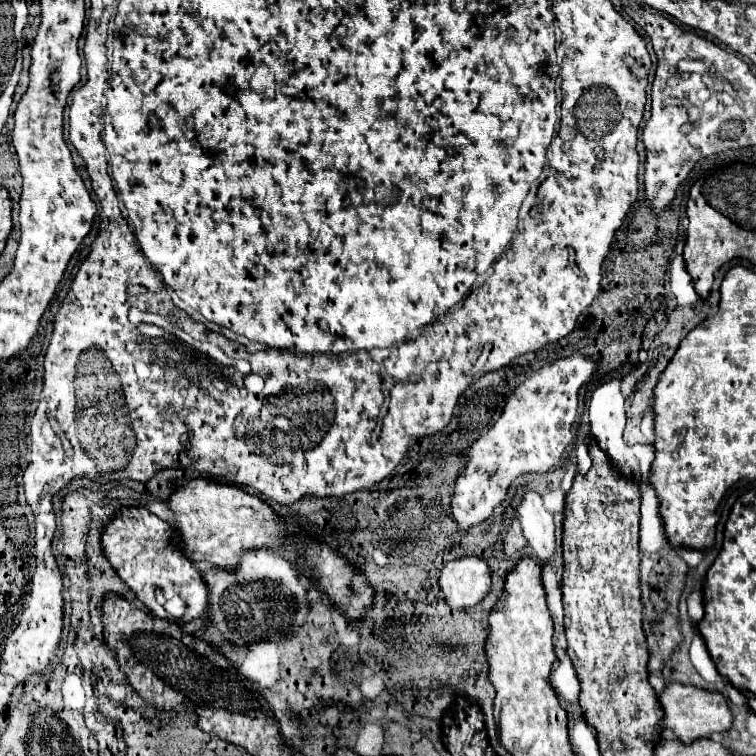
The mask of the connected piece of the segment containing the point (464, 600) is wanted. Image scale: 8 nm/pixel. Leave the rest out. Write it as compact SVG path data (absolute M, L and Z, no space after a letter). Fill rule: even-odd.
M460 557L442 567L438 585L452 609L468 609L490 591L490 569L480 557Z

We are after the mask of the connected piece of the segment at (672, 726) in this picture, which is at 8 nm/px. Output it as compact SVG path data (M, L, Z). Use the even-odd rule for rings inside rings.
M668 683L664 691L658 695L658 699L664 709L664 717L660 719L658 725L662 729L670 729L684 745L690 745L700 737L708 737L710 733L728 731L732 727L732 711L724 701L722 693L706 691L706 689L698 689L682 683Z

